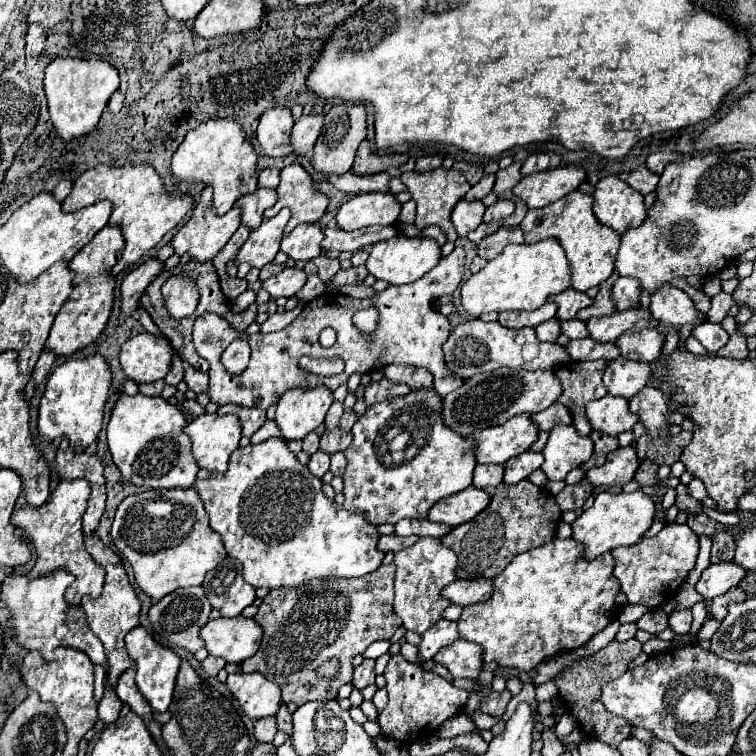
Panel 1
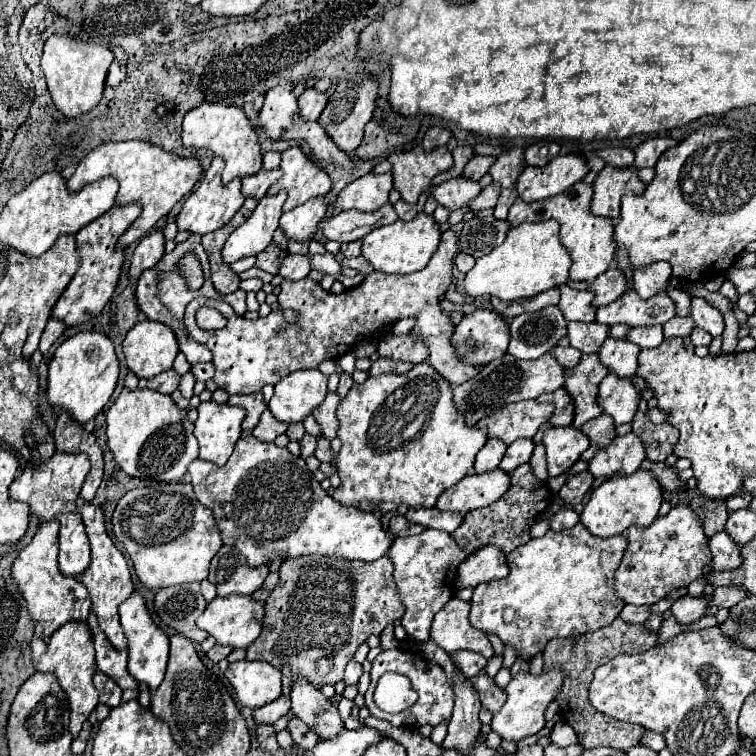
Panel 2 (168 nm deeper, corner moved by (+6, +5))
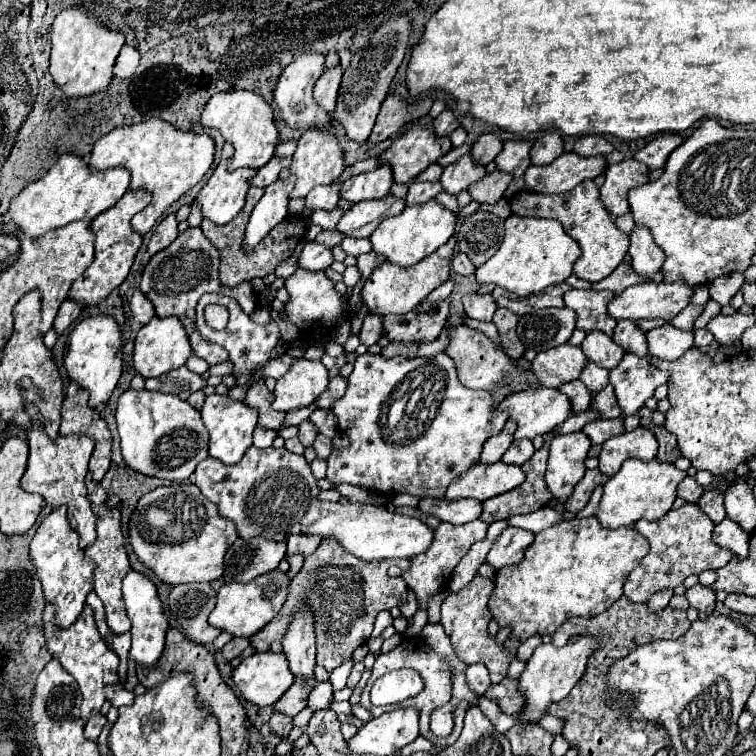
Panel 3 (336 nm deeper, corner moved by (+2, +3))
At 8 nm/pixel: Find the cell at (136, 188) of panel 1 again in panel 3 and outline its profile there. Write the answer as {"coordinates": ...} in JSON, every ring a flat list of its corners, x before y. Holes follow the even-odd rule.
{"coordinates":[[147,119,135,125,117,127,101,137,91,151,89,165,93,171,125,167,131,171,131,189,151,191,151,203,131,220,133,229,145,235,171,203,175,203,185,191,189,191,203,179,213,163,213,151,215,143,207,133,197,135,191,131,177,131,175,125,163,119]]}

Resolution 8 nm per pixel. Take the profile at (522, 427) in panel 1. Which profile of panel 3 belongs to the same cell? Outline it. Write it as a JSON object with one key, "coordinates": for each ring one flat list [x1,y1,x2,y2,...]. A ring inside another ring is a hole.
{"coordinates":[[541,387,531,391,519,391,509,395,499,405,503,411,509,411,509,419,517,421,515,439,533,439,535,435,545,435,561,425,571,413,569,397,557,389]]}

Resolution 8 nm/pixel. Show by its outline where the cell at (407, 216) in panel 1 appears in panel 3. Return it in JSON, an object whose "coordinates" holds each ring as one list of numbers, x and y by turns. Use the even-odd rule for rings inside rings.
{"coordinates":[[433,181,433,183,411,183,409,187,409,195,405,199,407,205,417,205,417,203,425,203,429,199,433,199,437,193,441,193,441,183]]}

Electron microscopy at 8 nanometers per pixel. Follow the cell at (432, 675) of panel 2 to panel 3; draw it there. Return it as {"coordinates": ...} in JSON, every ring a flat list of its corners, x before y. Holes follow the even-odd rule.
{"coordinates":[[405,637,395,649,391,649,389,653,381,653,381,655,377,657,377,661,375,661,375,665,373,665,373,675,371,675,371,679,367,681,367,685,365,685,363,693,361,693,361,701,359,701,359,703,361,703,365,709,369,709,369,711,373,713,373,717,379,717,379,715,387,713,389,707,373,707,373,705,371,705,371,701,369,701,369,691,371,691,371,687,373,687,373,683,375,683,381,675,385,675,385,673,389,673,389,671,395,671,395,669,403,669,403,667,409,667,409,669,419,671,421,677,423,677,423,681,425,681,425,689,423,689,417,697,413,697,411,701,403,703,403,707,413,707,413,705,415,705,415,707,421,711,421,735,423,735,425,739,429,739,435,747,449,747,449,745,453,745,453,743,457,741,461,729,463,729,463,719,465,719,465,709,467,709,467,705,457,705,457,709,455,709,455,729,453,729,453,733,451,733,449,737,435,737,435,735,429,731,429,715,431,715,431,711,451,699,451,687,453,687,451,675,453,675,453,673,449,673,449,665,445,665,445,659,443,659,443,657,437,657,437,653,433,653,433,649,429,649,429,645,425,645,425,641,421,641,421,639,417,639,417,637]]}

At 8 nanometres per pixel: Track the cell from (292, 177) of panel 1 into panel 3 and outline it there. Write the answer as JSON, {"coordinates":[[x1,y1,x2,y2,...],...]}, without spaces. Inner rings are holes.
{"coordinates":[[307,129,301,135,301,139,297,141,297,151,289,165,289,173,293,173,297,177,291,197,305,197,313,187,333,183,341,175,343,169,345,169,343,149,341,149,337,137,329,129]]}

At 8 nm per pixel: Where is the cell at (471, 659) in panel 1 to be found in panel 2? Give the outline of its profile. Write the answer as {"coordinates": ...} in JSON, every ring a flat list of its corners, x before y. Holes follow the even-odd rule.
{"coordinates":[[455,651,455,653,451,653,451,657,453,657,453,663,459,667,459,671,467,679,481,673,487,665,487,659,483,655,477,655,475,651]]}

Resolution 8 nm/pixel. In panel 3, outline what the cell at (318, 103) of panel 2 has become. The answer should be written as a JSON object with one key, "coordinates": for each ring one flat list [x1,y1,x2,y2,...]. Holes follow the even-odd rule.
{"coordinates":[[335,65,333,69,325,69,325,73,323,73,323,75,319,77,319,81,315,83,315,89,313,89,315,99,317,99,317,103,319,103,327,113,333,113,333,109,335,109,341,75,343,75,341,65]]}

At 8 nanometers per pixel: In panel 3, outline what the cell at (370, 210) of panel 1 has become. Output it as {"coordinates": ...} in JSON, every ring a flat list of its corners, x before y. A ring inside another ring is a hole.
{"coordinates":[[381,163,377,169,359,173,343,183,343,197,351,203,359,203,365,199,381,199,389,193,393,184,393,172,390,165]]}

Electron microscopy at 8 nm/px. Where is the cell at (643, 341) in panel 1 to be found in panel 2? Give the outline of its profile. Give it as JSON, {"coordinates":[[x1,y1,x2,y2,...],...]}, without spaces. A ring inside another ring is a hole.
{"coordinates":[[661,325,635,327,635,329,629,329,625,339,629,339,631,343,635,343,639,347,657,347,663,341,663,329,661,329]]}

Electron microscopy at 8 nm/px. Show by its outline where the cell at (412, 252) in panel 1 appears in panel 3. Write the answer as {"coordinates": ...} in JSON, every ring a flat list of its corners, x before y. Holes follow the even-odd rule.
{"coordinates":[[433,199,427,201,425,205,413,205,413,207,407,205,403,213,383,219,369,239,373,243,375,253,383,253,395,265,409,267,419,263,423,257,431,255,433,251,437,251,441,245,445,245,449,237,455,233,455,223,457,223,457,213,445,209,441,203]]}

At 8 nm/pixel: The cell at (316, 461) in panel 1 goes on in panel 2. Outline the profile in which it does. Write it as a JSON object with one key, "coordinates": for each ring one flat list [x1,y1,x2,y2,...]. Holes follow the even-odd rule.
{"coordinates":[[307,433,307,435,299,441,299,445,301,445,301,459,307,459,307,457,315,455,315,449,317,449,317,437,313,437,313,435]]}

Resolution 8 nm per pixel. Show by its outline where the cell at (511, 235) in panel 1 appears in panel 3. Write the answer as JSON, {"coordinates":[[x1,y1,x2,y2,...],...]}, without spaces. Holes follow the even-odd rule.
{"coordinates":[[475,211,461,223,457,231,457,247,475,267,481,267,499,249,503,235,503,219,487,211]]}

